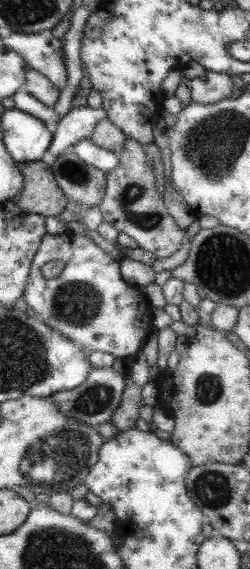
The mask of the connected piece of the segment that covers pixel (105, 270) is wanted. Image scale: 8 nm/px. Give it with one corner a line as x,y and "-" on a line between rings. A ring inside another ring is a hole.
70,230
59,235
47,233
42,238
41,247
33,258
27,287
22,297
32,314
41,316
45,325
79,344
85,354
99,350
112,354
115,358
133,359
142,350
146,338
155,331
151,311
146,311
139,306
140,293
140,288
129,285
123,280
120,262
115,262
87,235
-
57,260
64,262
65,267
59,277
47,280
41,273
41,268
47,262

